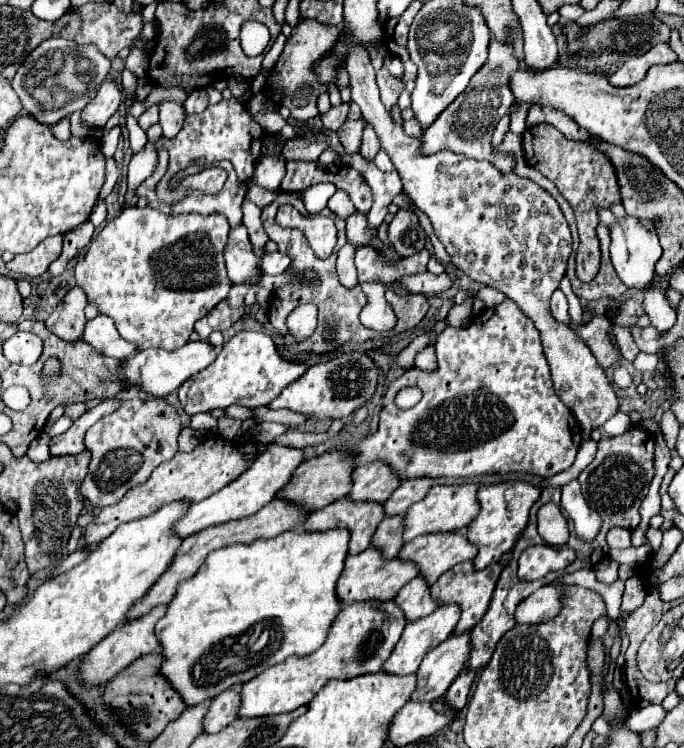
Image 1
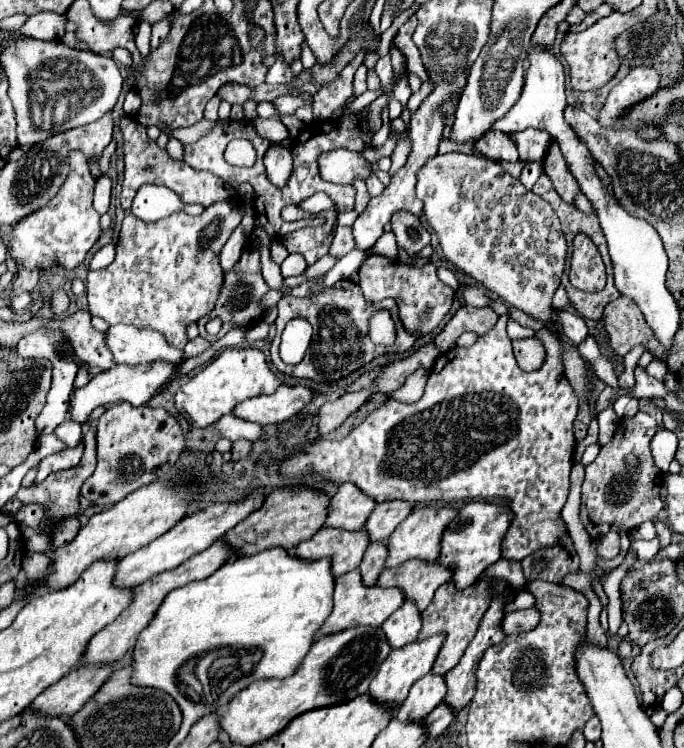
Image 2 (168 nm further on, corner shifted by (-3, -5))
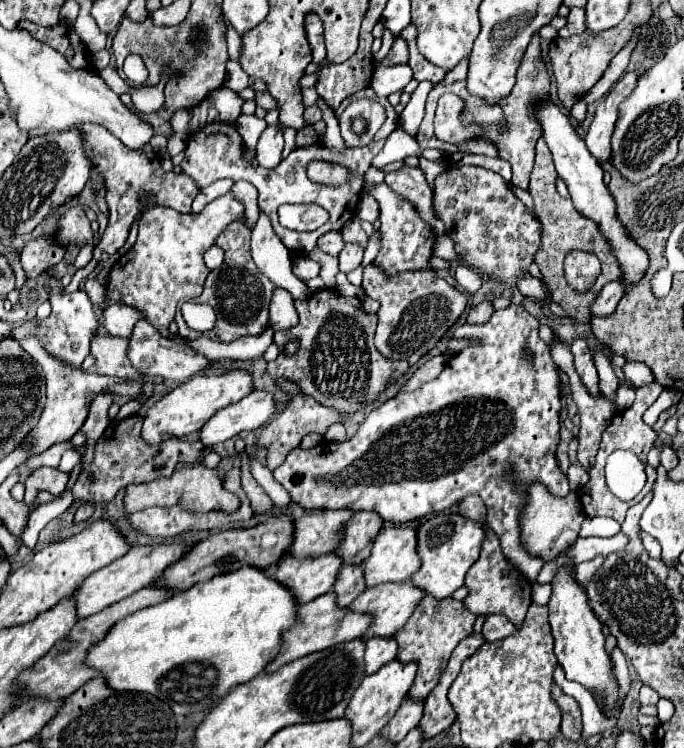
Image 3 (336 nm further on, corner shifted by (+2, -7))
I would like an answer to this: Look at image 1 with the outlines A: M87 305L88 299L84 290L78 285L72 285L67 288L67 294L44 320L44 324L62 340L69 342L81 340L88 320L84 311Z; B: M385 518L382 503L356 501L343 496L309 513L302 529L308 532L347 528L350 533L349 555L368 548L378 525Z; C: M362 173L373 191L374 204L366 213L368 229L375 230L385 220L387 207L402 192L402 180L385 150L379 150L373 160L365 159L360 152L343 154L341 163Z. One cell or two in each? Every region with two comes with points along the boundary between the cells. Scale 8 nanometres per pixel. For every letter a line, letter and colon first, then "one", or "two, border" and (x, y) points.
A: one
B: one
C: two, border (372, 160), (380, 170), (395, 171)

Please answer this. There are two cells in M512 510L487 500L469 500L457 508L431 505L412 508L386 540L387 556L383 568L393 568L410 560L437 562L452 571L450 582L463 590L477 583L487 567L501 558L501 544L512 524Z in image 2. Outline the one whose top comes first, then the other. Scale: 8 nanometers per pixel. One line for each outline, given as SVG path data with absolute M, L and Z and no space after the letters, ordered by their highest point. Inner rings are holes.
M469 500L460 503L455 520L444 529L440 540L438 565L452 571L450 582L455 589L463 590L477 583L487 567L501 558L501 544L512 524L512 510L504 505L495 505L487 500Z
M431 505L412 508L408 517L399 523L392 535L386 540L387 556L383 568L393 568L402 565L410 560L420 560L426 563L437 562L440 554L440 540L443 537L444 529L455 520L459 507L450 505Z

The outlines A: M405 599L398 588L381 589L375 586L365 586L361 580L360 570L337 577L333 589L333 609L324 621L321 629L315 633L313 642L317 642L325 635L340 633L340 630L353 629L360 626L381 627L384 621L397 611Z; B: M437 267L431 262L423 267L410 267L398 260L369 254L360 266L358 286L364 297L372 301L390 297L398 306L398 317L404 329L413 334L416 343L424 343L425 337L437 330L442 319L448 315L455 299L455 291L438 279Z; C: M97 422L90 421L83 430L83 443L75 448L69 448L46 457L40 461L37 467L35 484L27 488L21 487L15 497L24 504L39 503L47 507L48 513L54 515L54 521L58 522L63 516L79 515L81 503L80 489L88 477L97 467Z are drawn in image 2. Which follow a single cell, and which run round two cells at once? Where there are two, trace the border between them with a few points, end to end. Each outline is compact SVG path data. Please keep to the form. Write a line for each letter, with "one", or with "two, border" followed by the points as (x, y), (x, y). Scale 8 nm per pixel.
A: one
B: one
C: two, border (83, 442), (80, 460), (74, 467), (52, 472), (41, 482), (35, 484)

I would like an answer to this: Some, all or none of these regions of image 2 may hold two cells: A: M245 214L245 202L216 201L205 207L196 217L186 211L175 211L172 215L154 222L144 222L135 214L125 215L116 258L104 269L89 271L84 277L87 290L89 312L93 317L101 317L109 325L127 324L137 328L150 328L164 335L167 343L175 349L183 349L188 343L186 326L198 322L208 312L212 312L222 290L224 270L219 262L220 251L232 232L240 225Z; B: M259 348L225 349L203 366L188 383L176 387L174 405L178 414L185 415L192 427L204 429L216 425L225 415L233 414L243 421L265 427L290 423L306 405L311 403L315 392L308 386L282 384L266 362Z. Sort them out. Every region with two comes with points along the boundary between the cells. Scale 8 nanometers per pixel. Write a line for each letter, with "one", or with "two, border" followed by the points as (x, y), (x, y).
A: one
B: two, border (281, 384), (274, 392), (263, 393), (242, 400), (231, 411), (232, 413)

